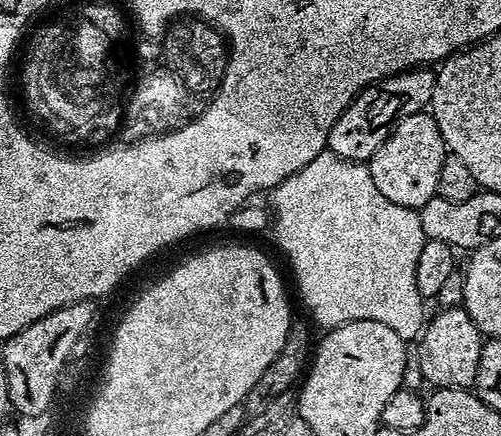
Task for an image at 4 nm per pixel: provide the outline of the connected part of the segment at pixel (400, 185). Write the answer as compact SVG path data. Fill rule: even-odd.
M425 111L406 115L394 127L394 131L374 151L374 155L366 162L374 184L386 199L398 203L401 207L419 210L430 199L437 196L438 175L442 172L442 163L446 156L442 131L438 131L438 123L431 112Z

